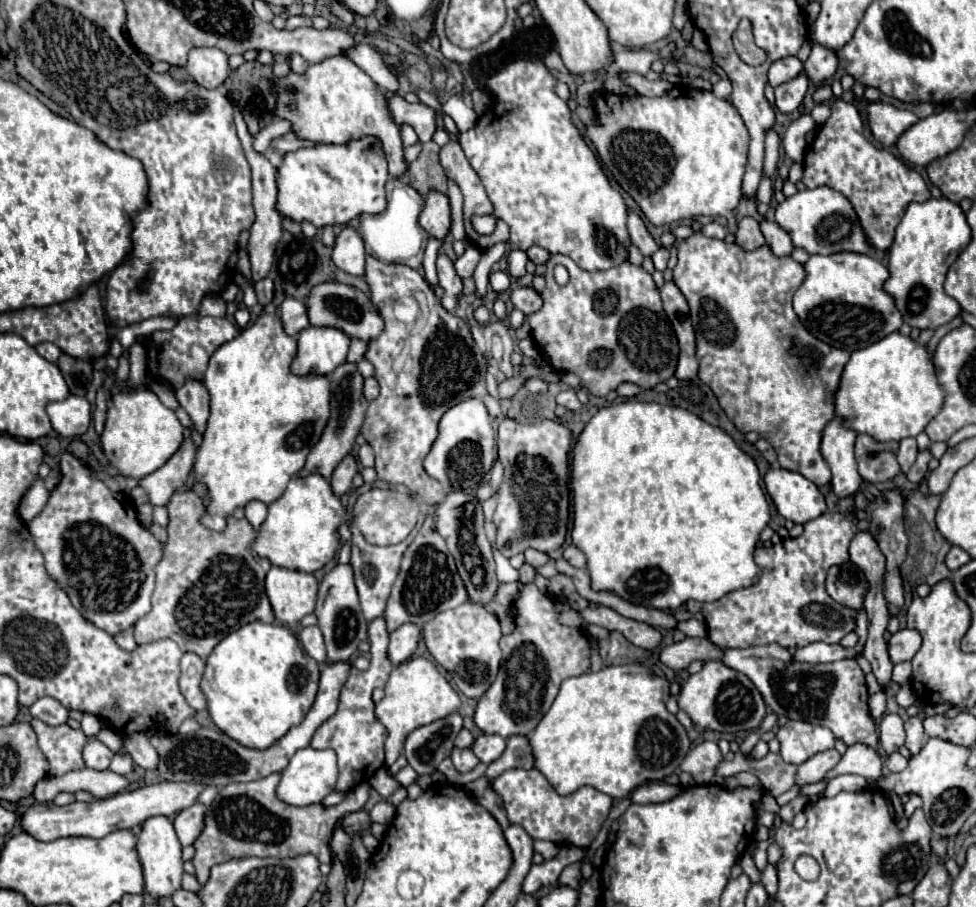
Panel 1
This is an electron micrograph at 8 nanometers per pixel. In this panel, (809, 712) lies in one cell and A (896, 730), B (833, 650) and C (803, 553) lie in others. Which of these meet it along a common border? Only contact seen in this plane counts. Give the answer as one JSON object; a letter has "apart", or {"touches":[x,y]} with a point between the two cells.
{"A":{"touches":[878,735]},"B":{"touches":[819,663]},"C":{"touches":[758,645]}}

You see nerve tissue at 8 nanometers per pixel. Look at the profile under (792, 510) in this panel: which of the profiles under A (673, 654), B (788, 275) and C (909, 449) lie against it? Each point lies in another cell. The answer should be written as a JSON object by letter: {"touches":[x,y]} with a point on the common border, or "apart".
{"A":"apart","B":{"touches":[799,473]},"C":"apart"}

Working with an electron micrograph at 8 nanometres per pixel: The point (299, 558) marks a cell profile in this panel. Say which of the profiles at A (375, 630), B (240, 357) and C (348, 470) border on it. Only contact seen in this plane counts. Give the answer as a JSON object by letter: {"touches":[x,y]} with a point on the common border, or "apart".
{"A":"apart","B":{"touches":[283,490]},"C":{"touches":[332,491]}}

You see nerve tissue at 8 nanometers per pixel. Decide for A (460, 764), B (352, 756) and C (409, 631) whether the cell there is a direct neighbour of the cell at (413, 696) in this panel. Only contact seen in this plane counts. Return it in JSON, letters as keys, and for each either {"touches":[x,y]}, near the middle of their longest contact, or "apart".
{"A":"apart","B":{"touches":[386,733]},"C":{"touches":[403,661]}}

